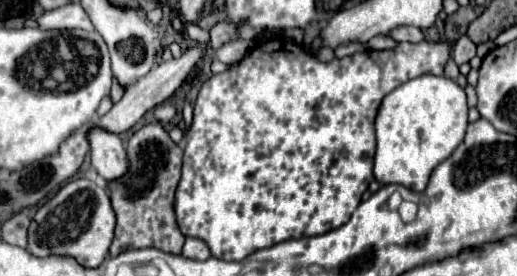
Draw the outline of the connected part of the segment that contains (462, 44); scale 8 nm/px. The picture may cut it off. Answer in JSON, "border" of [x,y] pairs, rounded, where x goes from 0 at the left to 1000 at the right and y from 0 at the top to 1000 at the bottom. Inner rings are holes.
{"border":[[[886,138],[874,188],[878,225],[890,239],[897,225],[909,225],[917,203],[921,203],[921,159],[909,138]]]}

